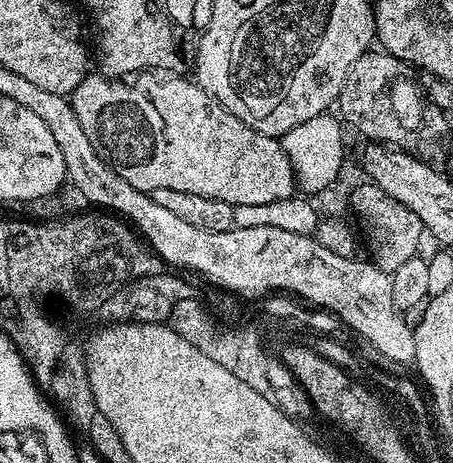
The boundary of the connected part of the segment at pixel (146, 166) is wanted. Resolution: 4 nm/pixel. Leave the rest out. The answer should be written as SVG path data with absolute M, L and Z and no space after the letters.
M143 70L133 78L107 78L102 74L97 75L87 74L80 86L76 86L76 90L70 93L69 102L76 110L76 118L80 118L80 126L84 126L84 134L88 134L88 142L92 142L100 158L105 160L112 170L116 170L116 174L120 174L124 182L136 186L136 190L151 194L156 190L184 190L184 194L200 194L200 198L220 198L220 202L228 202L234 206L260 206L267 202L280 202L280 198L295 195L296 181L292 162L282 149L281 139L252 130L252 126L236 118L236 114L232 114L214 96L208 95L189 75L161 70Z

